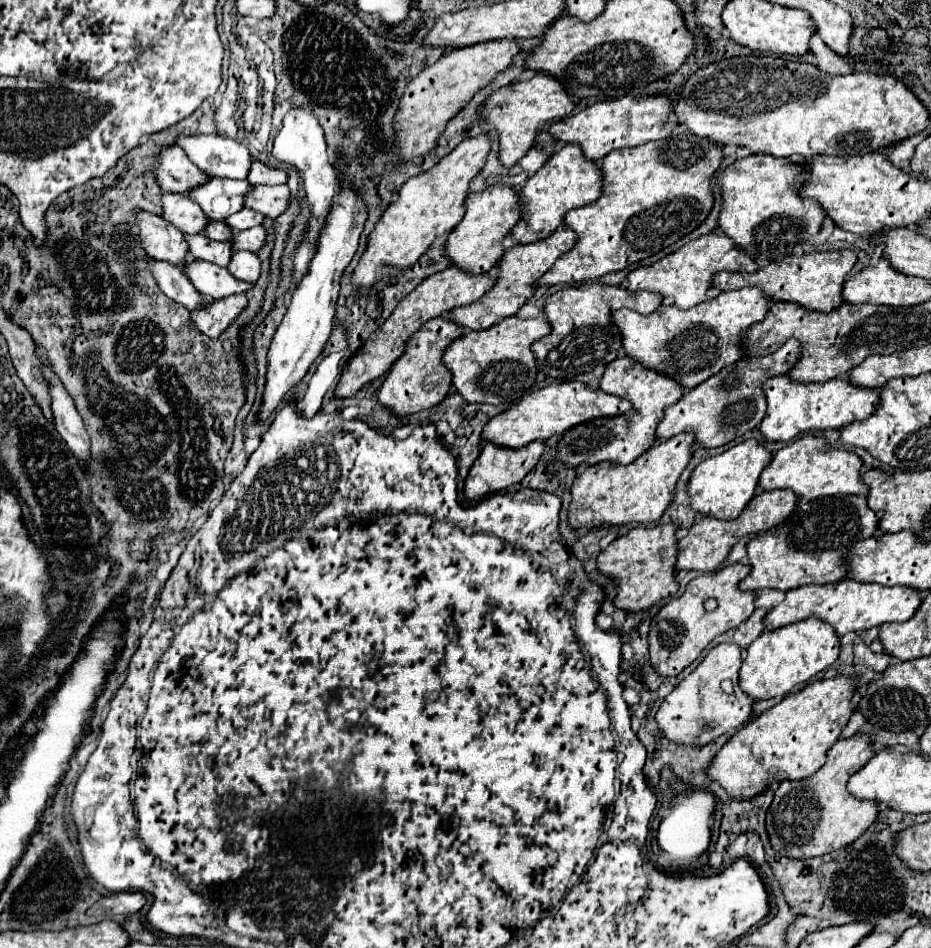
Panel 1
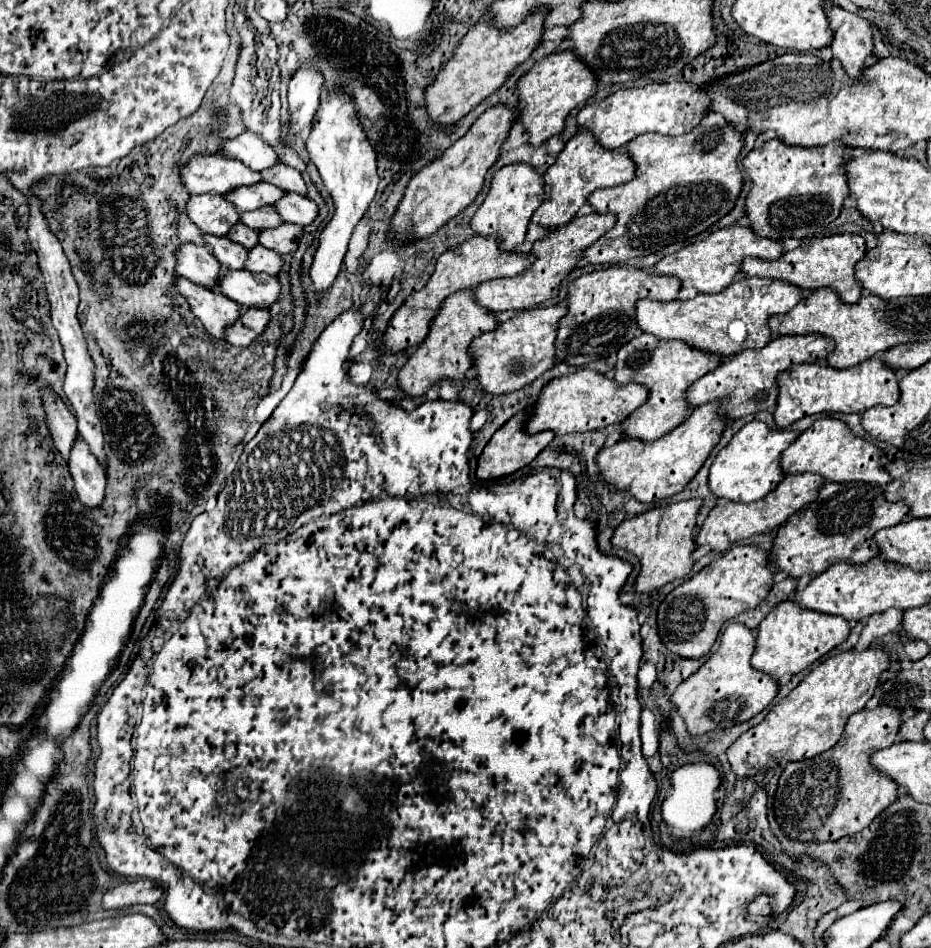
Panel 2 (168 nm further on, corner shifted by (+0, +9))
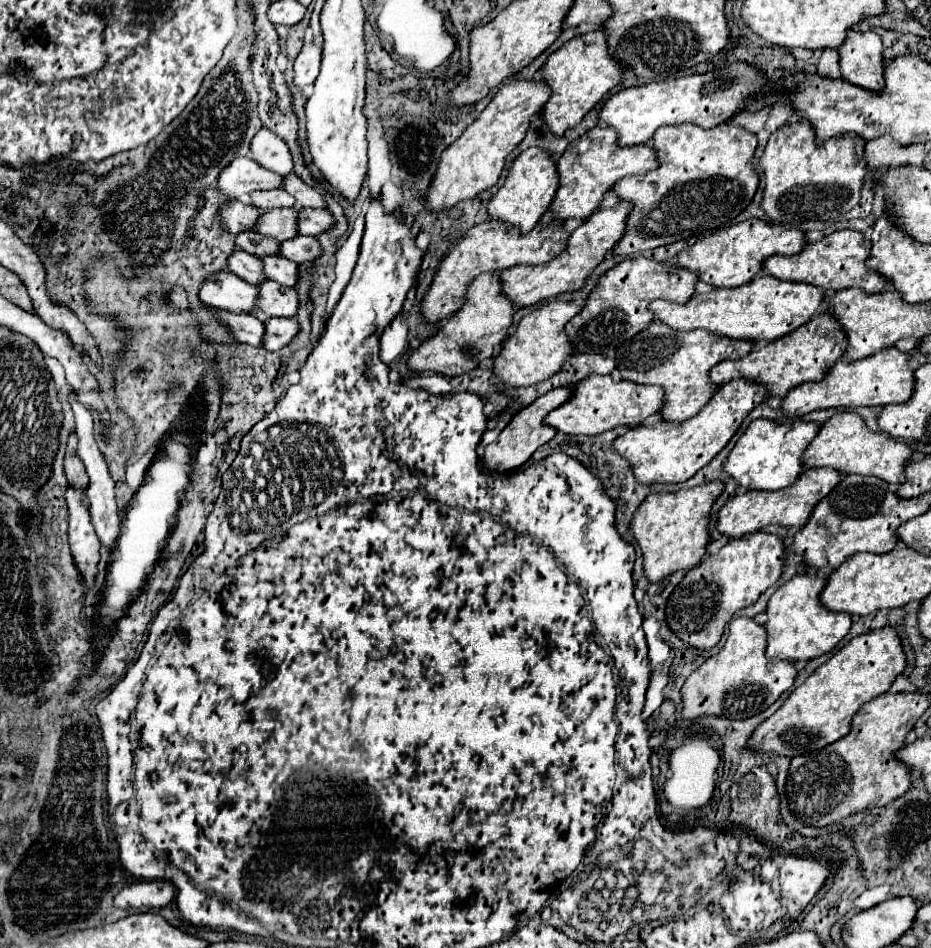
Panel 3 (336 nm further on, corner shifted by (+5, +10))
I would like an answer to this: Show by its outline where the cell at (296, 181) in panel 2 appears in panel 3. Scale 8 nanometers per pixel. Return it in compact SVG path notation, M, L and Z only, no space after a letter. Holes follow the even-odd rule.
M294 173L286 175L284 191L288 191L296 199L296 205L302 205L302 207L326 207L324 197L314 187L300 181ZM318 199L322 199L322 201L318 201Z

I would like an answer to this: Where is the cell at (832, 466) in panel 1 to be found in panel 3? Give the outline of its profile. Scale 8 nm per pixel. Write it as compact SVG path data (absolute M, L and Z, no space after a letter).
M852 411L836 413L826 423L822 423L818 435L806 447L802 461L806 467L832 467L840 473L858 473L858 475L874 475L882 481L900 485L904 483L904 463L910 461L912 449L902 443L894 441L882 433L872 433L860 415Z

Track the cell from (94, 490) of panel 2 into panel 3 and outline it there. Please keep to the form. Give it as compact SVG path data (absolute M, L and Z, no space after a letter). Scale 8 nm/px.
M78 489L66 491L66 503L70 511L70 549L74 553L76 567L82 569L84 581L94 581L94 569L100 559L100 541L94 533L94 525L90 525L90 509L86 509L86 493L78 493Z

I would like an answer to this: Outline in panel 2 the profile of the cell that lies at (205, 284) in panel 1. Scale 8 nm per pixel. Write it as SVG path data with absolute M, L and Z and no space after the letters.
M223 270L219 292L243 308L271 308L279 302L281 284L275 276L251 274L247 270Z

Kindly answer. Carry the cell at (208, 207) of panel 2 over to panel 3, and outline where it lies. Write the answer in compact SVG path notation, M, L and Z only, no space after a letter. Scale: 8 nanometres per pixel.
M226 199L222 209L218 209L218 219L222 219L222 229L234 235L250 231L258 215L260 211L254 205L248 205L240 199Z

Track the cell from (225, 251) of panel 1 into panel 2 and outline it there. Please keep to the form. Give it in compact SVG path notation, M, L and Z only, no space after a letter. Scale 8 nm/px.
M205 234L205 242L207 248L211 250L211 254L215 254L215 258L229 270L243 270L245 268L245 260L247 260L247 248L231 242L229 238L215 238L211 234Z

